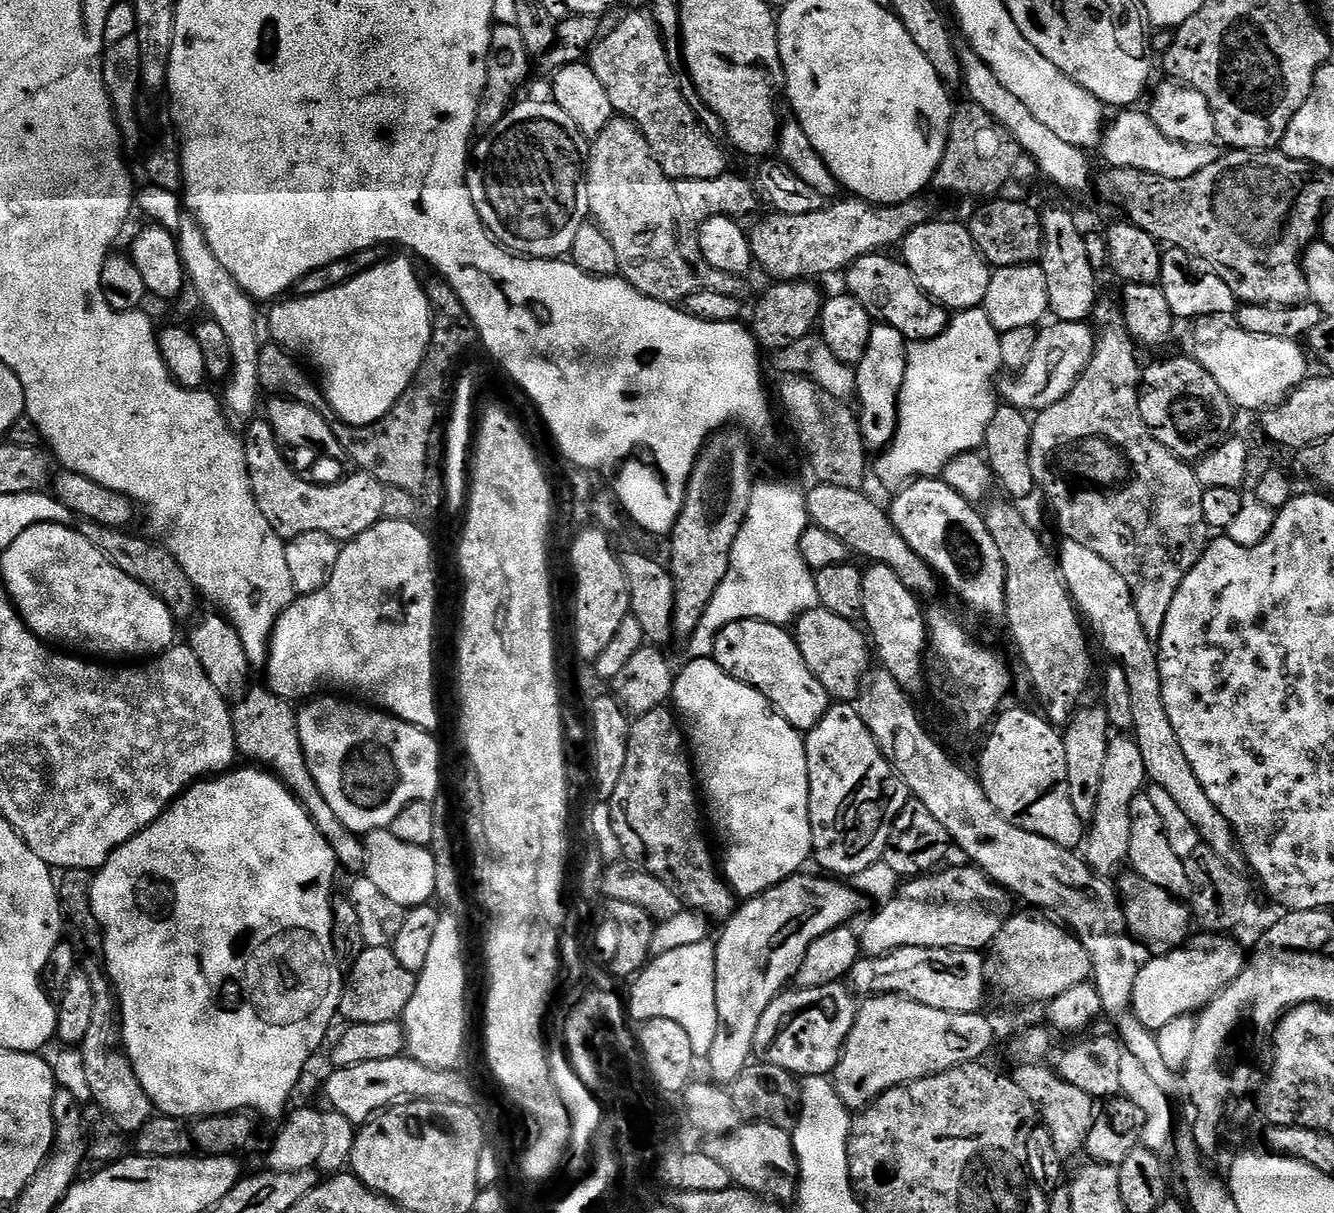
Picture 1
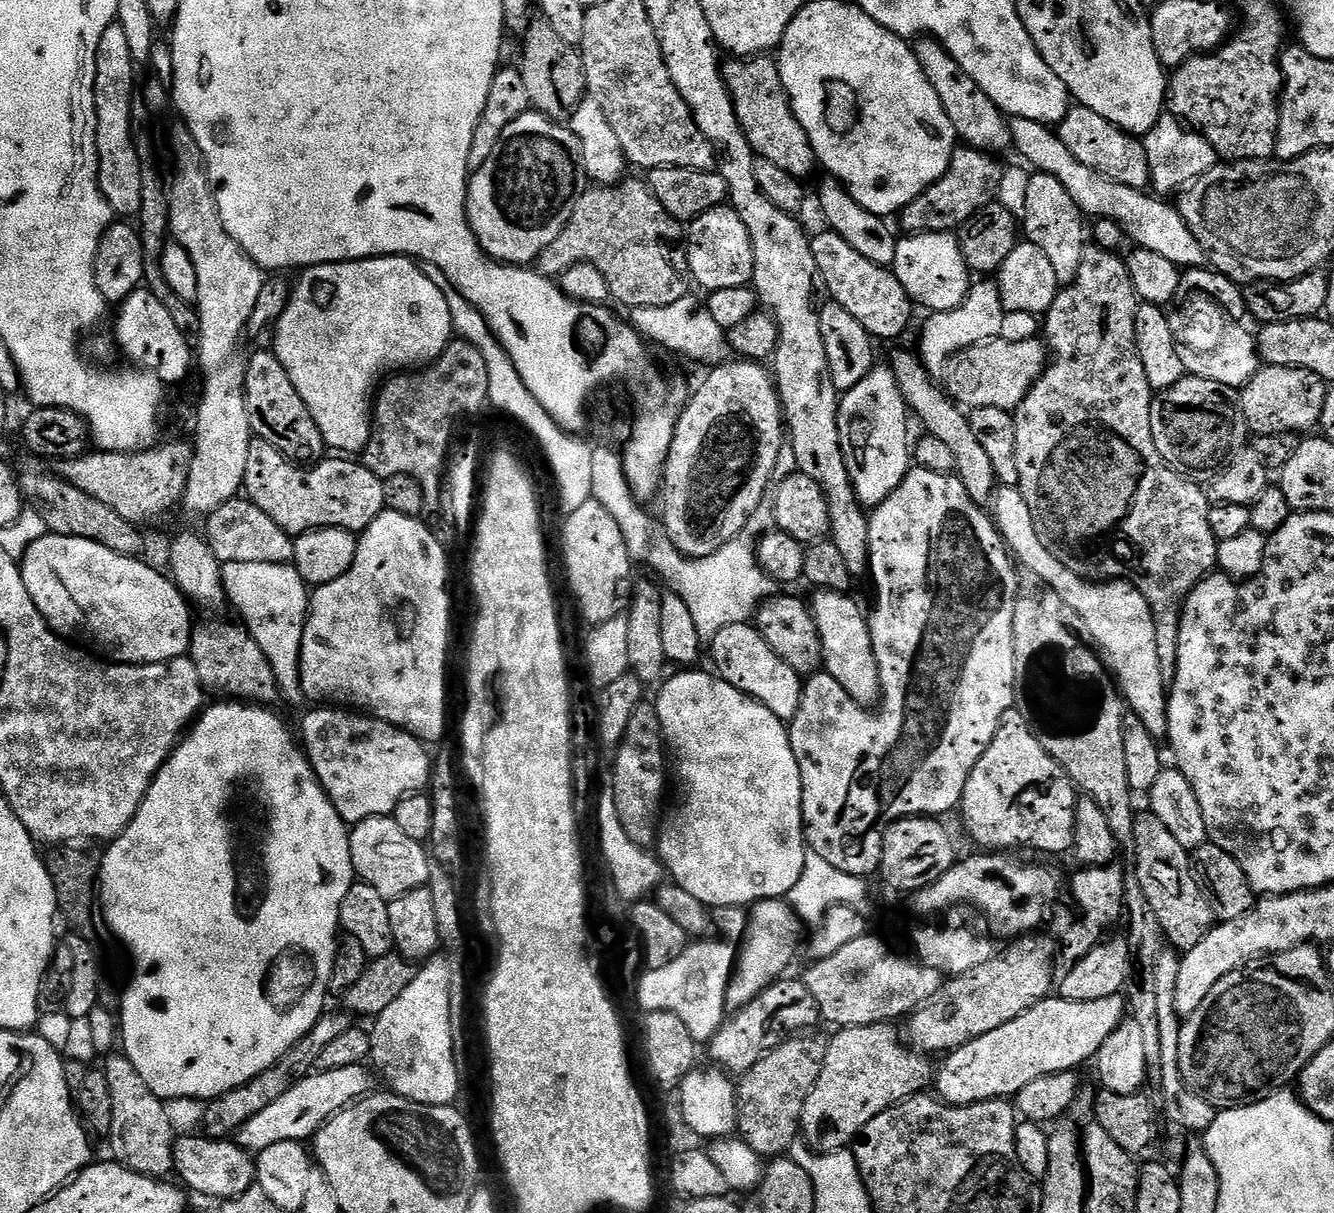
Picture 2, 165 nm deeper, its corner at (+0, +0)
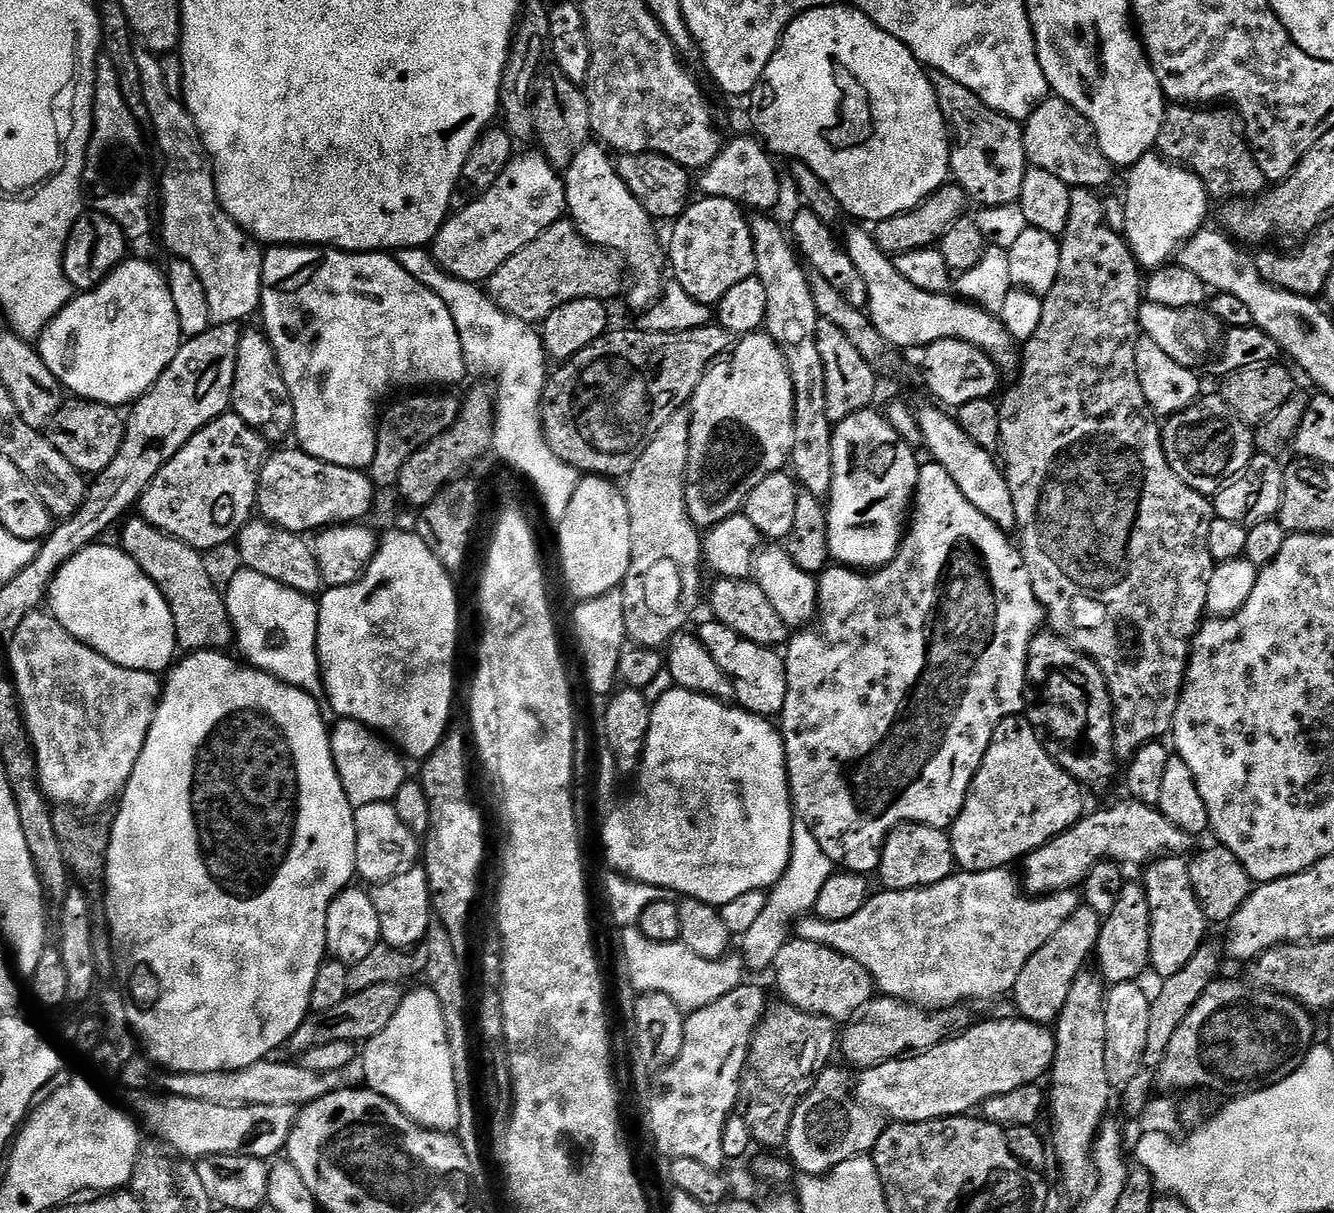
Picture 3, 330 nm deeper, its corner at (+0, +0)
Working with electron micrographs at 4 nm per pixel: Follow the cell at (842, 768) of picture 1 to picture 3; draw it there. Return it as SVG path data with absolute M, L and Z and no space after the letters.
M934 462L927 463L920 464L914 507L910 512L910 523L907 525L904 533L904 539L900 541L900 548L896 551L896 559L891 560L883 568L877 568L869 572L843 566L826 567L819 574L816 586L818 623L811 630L797 631L789 639L786 651L783 653L784 669L786 670L786 706L780 711L778 717L778 731L784 738L784 753L786 754L786 767L788 767L788 788L792 791L792 807L795 819L806 822L806 826L810 826L810 834L818 842L818 846L822 846L822 854L826 854L826 858L830 858L833 865L857 874L872 874L879 869L880 852L884 848L886 838L899 824L911 822L913 824L929 824L931 828L951 829L952 823L958 818L958 814L966 802L968 788L972 784L972 779L976 777L976 772L982 766L982 758L994 738L994 730L998 730L998 726L1007 716L1018 716L1025 711L1026 689L1028 687L1028 647L1030 642L1036 637L1038 629L1043 625L1040 623L1043 620L1045 623L1046 620L1046 609L1034 594L1034 586L1030 582L1030 574L1024 565L1024 557L1020 555L1019 547L1013 541L1012 544L1008 541L1010 539L1009 533L1004 532L994 522L990 522L990 518L986 518L986 514L979 512L964 497L962 490L958 490L958 486L954 486L954 478L950 478L950 474L946 474L946 470L942 470L942 466L938 466Z

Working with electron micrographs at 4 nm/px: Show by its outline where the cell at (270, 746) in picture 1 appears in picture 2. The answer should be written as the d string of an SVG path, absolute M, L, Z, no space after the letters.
M204 620L192 629L192 646L190 659L198 670L198 678L202 686L209 693L217 692L217 697L231 698L236 702L251 702L261 706L275 705L275 700L281 699L280 687L274 678L274 670L270 666L270 658L262 654L262 646L254 642L254 638L248 633L243 623L231 624L228 620Z

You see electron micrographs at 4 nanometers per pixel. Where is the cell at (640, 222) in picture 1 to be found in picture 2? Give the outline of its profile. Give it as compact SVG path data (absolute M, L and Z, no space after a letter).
M625 178L615 186L588 186L576 197L576 205L568 225L558 234L554 242L540 255L538 268L549 278L559 278L567 268L575 264L593 264L602 270L606 278L609 297L613 301L625 304L625 309L636 307L664 307L689 295L690 277L688 275L688 250L686 232L681 221L676 220L654 198L643 179Z

